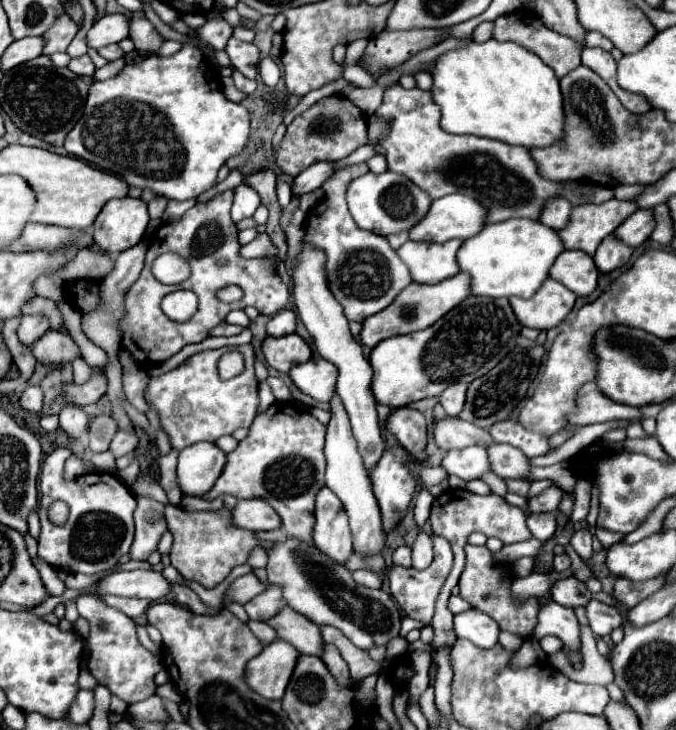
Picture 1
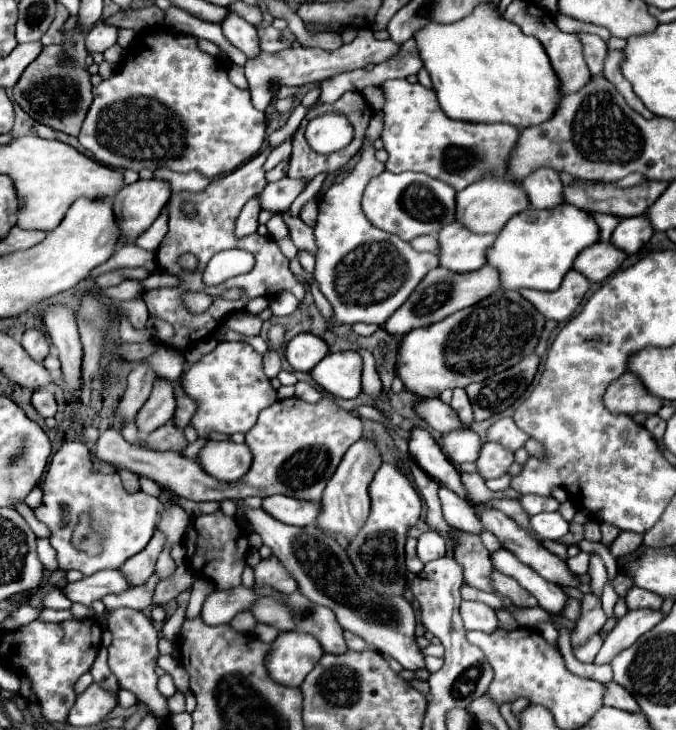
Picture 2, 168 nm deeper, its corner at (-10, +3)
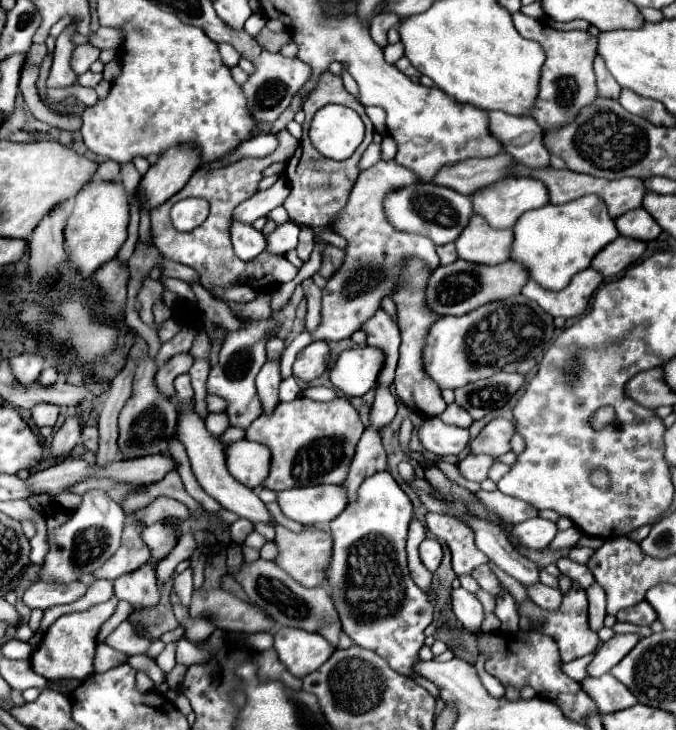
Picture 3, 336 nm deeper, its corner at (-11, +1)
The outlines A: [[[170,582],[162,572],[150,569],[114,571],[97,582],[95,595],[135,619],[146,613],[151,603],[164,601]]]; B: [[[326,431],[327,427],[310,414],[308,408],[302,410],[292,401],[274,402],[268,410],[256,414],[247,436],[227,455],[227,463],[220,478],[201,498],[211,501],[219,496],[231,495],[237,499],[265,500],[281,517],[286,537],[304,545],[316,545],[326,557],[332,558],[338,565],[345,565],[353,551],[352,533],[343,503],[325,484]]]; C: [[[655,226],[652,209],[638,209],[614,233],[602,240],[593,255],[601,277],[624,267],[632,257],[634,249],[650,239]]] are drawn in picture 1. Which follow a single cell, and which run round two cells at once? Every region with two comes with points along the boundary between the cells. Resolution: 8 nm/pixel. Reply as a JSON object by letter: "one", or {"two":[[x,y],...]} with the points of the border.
{"A":{"two":[[100,597],[108,594],[145,598],[152,602]]},"B":{"two":[[325,485],[316,493],[314,498],[314,524],[311,534],[314,544]]},"C":{"two":[[614,233],[618,239],[634,248]]}}

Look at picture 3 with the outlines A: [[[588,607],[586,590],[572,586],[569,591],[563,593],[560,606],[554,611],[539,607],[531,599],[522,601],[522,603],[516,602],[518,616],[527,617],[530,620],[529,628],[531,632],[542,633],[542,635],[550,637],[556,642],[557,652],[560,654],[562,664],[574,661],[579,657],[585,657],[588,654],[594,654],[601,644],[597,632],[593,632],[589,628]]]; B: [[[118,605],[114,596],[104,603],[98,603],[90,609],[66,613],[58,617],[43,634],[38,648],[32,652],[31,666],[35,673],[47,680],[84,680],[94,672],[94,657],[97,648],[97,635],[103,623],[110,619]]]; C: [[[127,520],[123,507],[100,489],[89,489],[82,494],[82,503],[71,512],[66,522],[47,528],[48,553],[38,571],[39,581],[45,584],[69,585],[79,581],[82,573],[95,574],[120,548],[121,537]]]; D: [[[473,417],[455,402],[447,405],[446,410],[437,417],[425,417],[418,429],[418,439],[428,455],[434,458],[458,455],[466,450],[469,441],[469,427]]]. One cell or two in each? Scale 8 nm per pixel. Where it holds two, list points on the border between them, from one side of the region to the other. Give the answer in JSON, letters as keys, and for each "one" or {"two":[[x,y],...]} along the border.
{"A":"one","B":"one","C":"one","D":{"two":[[439,416],[447,424],[467,428]]}}

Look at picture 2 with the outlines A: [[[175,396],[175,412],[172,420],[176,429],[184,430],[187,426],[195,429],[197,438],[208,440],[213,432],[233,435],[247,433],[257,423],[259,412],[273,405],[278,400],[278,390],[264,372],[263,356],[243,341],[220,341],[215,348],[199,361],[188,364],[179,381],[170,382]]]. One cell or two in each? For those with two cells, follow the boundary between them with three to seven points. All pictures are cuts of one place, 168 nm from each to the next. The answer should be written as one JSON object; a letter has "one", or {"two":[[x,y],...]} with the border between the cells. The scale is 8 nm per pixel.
{"A":{"two":[[179,381],[182,390],[196,403],[195,409],[188,420],[188,425]]}}

